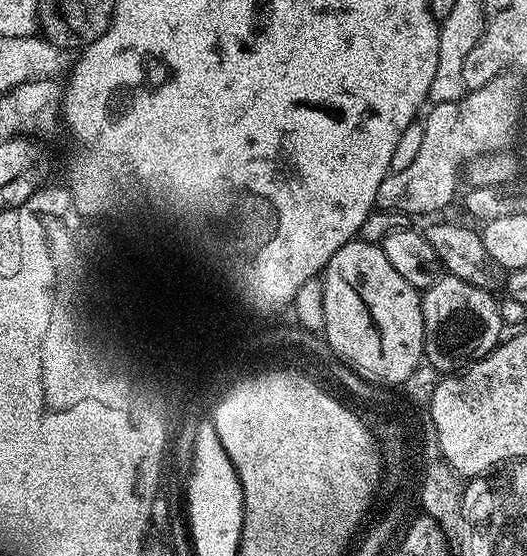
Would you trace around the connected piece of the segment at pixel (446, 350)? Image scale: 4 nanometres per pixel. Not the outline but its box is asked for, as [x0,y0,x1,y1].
[422,276,505,376]

